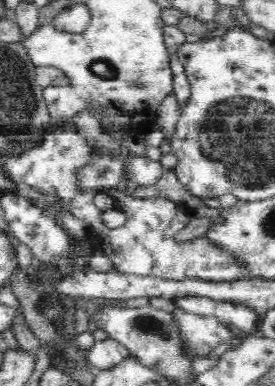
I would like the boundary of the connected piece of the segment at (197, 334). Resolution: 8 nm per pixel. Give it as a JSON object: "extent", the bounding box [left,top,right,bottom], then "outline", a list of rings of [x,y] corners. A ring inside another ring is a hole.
{"extent":[174,309,237,356],"outline":[[[178,309],[174,315],[180,319],[180,329],[190,345],[190,351],[198,356],[208,354],[220,342],[237,334],[215,318],[204,318]]]}

